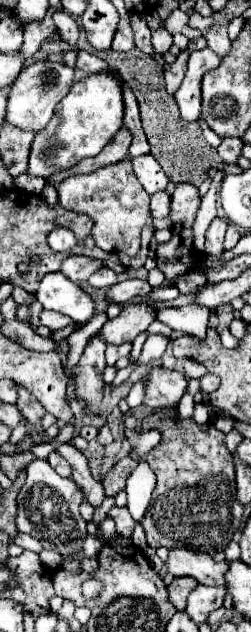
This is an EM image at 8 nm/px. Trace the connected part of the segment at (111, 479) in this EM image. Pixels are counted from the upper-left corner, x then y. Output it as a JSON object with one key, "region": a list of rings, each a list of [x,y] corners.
{"region":[[[130,455],[124,457],[124,459],[120,459],[120,461],[106,473],[106,477],[104,477],[104,481],[102,481],[106,495],[116,495],[118,491],[122,491],[124,485],[126,485],[128,475],[130,475],[136,467],[138,467],[138,461],[132,459]]]}

